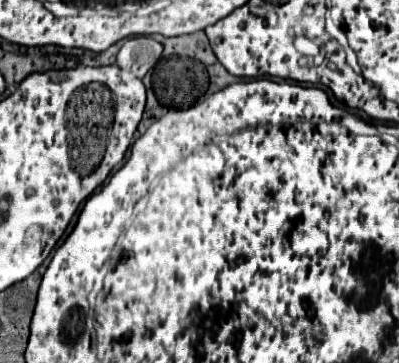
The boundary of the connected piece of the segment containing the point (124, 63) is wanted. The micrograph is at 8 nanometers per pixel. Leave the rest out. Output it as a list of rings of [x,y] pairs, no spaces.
[[[151,36],[131,38],[121,46],[117,54],[117,66],[129,70],[137,78],[143,78],[147,70],[151,70],[159,60],[161,50],[163,50],[161,44],[155,42]]]

